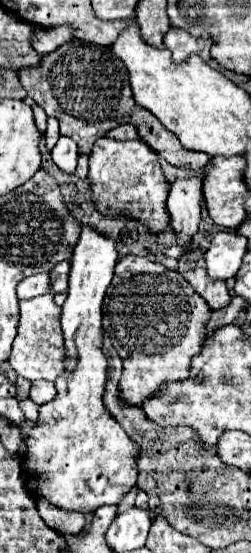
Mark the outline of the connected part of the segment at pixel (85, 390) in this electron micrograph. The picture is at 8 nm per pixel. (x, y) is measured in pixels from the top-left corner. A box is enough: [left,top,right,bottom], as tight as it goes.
[21,226,137,512]

